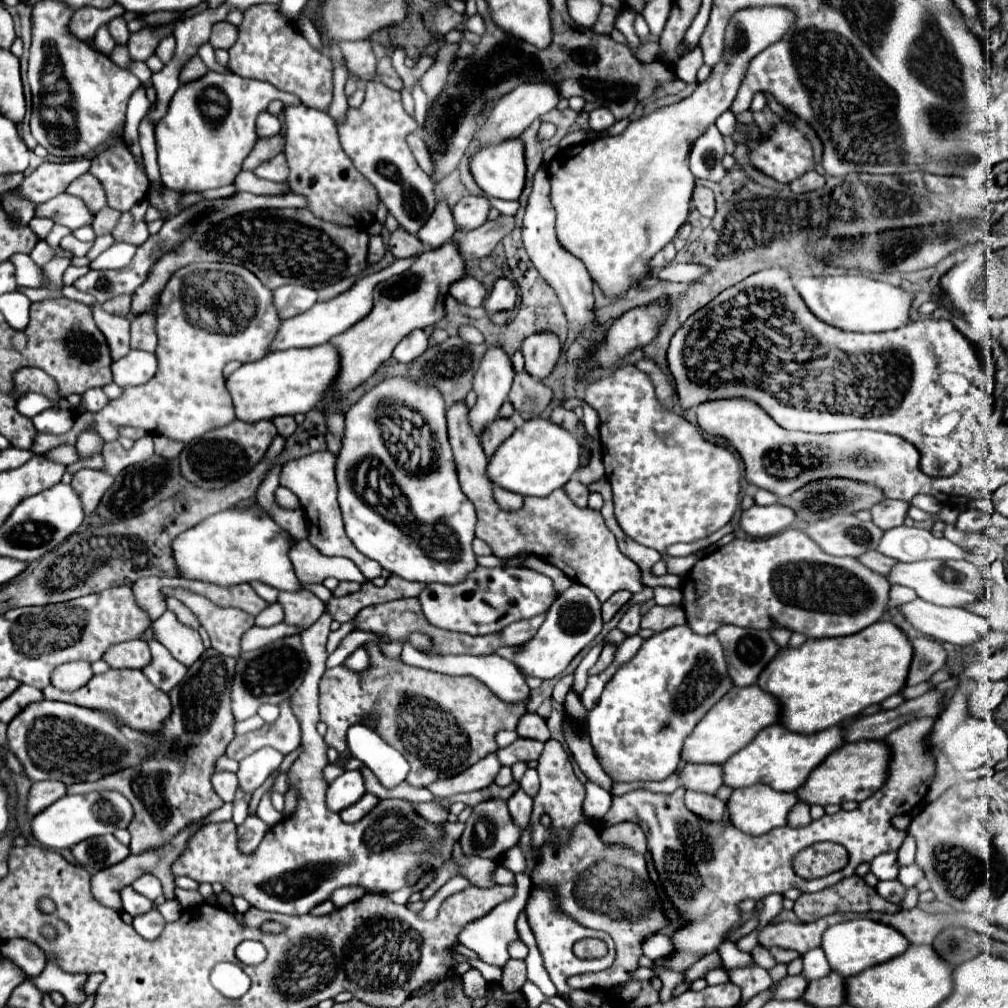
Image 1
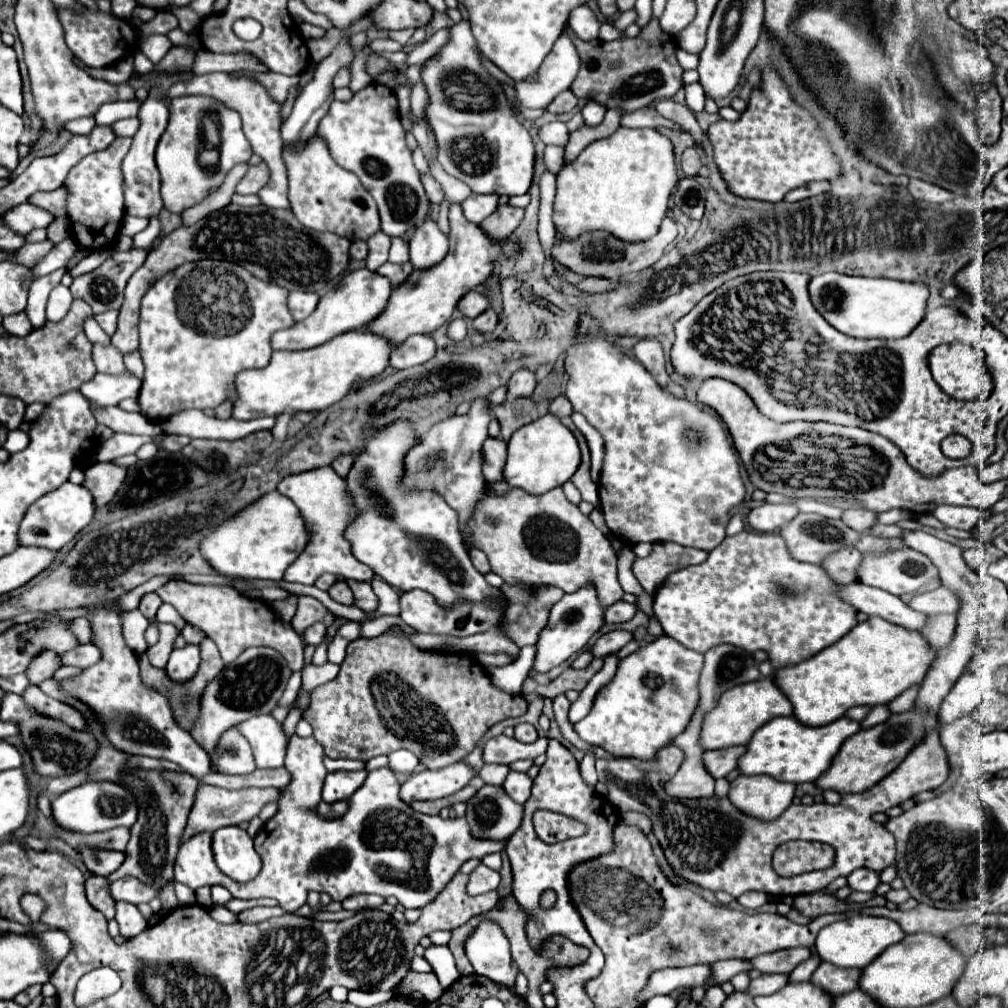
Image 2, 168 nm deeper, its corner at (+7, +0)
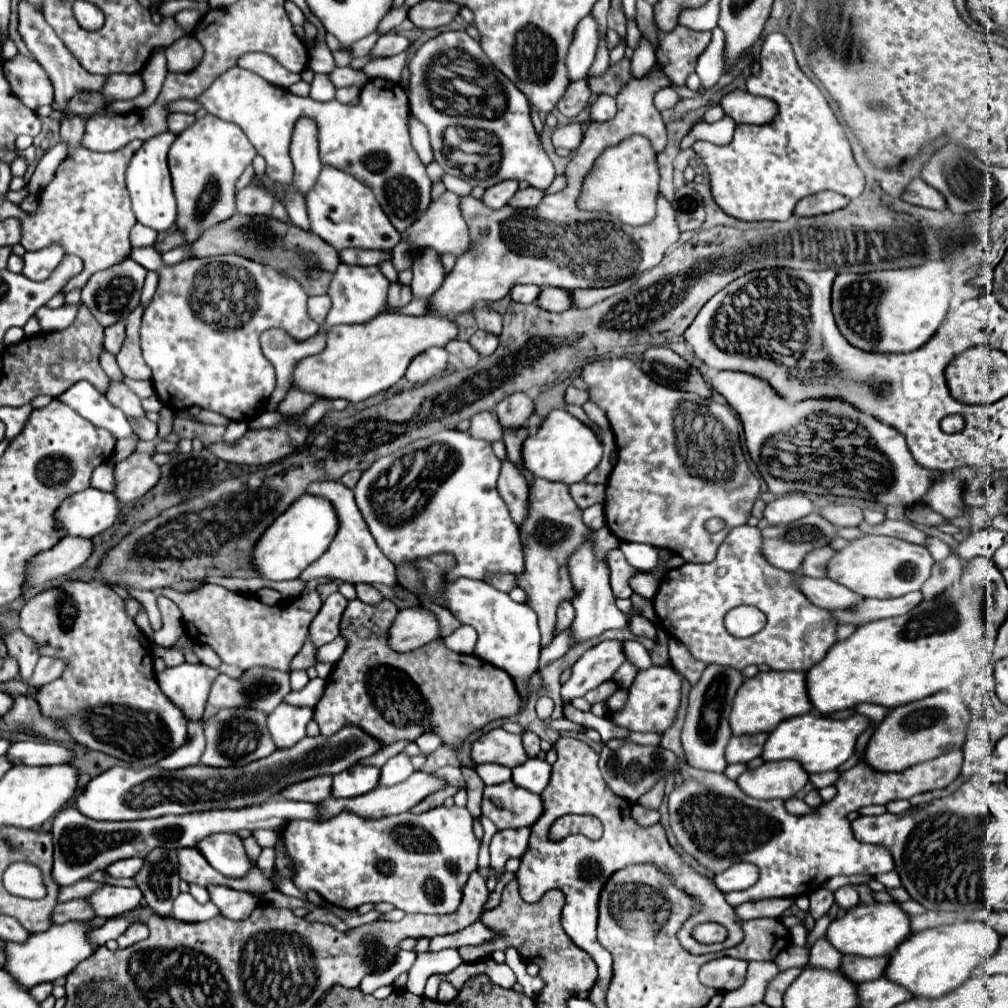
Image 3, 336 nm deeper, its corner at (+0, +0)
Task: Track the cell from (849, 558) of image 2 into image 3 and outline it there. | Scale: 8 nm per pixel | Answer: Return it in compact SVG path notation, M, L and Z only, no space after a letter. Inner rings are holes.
M829 546L823 548L815 548L813 552L809 552L799 568L799 574L803 576L811 576L811 578L825 578L825 564L829 562L829 558L833 556L835 550L831 550Z

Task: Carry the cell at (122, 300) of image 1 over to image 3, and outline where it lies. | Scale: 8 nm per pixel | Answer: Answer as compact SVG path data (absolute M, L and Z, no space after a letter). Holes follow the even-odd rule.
M117 322L113 324L113 328L105 330L105 350L111 352L113 356L121 350L125 340L125 322Z

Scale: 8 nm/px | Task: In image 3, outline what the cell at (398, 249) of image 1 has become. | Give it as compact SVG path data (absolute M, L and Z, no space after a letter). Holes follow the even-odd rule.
M391 284L389 288L389 296L387 296L387 312L393 312L397 308L403 308L405 304L411 302L411 294L409 294L409 286L401 286L401 284Z

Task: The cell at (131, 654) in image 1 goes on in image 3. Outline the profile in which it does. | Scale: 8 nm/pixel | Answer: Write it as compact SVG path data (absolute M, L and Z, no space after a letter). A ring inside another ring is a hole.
M43 656L43 658L37 662L37 666L35 666L35 670L33 670L33 676L31 676L31 680L27 682L27 686L29 686L29 688L37 688L37 686L47 684L49 680L55 680L57 676L61 676L61 668L63 668L63 666L65 666L65 664L61 664L59 660L53 660L53 658Z

